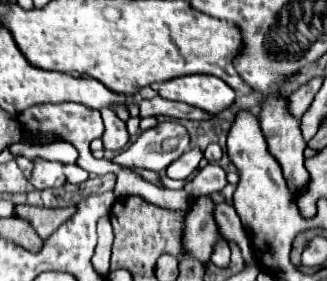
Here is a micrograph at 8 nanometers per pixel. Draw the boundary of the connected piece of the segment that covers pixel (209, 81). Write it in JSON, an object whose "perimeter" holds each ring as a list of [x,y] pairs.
{"perimeter":[[[207,74],[181,76],[169,82],[157,82],[151,88],[157,90],[161,98],[185,102],[209,114],[219,114],[235,100],[235,92],[221,78]]]}

